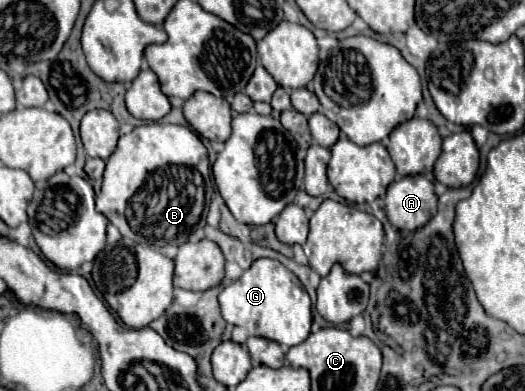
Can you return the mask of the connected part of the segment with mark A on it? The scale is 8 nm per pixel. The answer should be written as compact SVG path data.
M404 176L388 186L386 216L398 230L418 230L438 212L434 184L422 176Z

